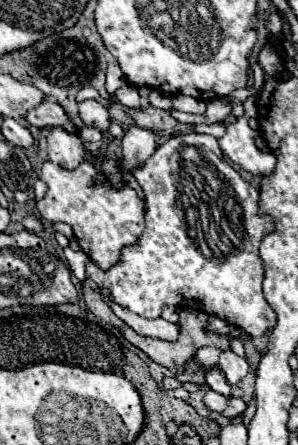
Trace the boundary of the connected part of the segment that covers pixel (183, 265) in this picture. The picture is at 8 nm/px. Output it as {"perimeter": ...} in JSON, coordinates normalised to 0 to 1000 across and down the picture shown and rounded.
{"perimeter":[[[628,299],[547,317],[480,375],[446,380],[446,398],[487,434],[487,519],[446,551],[406,560],[399,587],[372,604],[346,609],[312,587],[285,591],[292,622],[326,636],[332,654],[359,649],[379,681],[487,717],[540,712],[554,685],[601,694],[614,681],[661,681],[641,690],[708,703],[846,757],[879,755],[923,735],[923,699],[896,685],[876,649],[883,582],[869,578],[869,542],[909,515],[909,497],[869,488],[869,429],[755,366],[721,308]]]}

